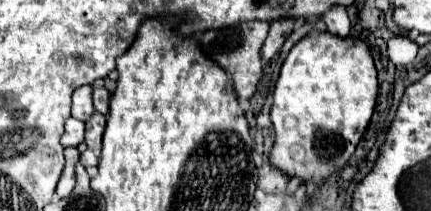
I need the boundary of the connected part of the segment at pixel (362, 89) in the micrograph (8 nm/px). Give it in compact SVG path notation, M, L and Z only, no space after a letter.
M310 31L302 41L292 47L276 81L274 105L270 113L276 129L276 143L270 155L272 165L288 173L290 177L302 177L304 183L312 181L320 185L332 171L340 171L342 167L346 167L370 123L376 95L376 67L372 61L372 53L362 39L338 37L330 31Z

